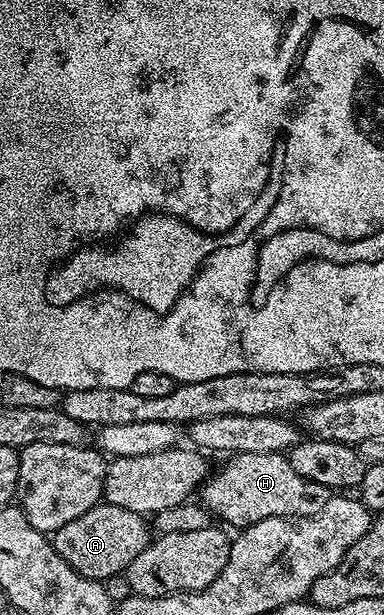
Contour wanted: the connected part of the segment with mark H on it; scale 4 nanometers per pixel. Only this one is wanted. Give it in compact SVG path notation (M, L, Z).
M283 453L236 454L227 460L229 462L217 474L215 471L203 483L202 495L204 494L204 498L202 498L202 502L215 517L217 514L221 518L221 520L219 519L221 523L229 522L229 524L224 523L229 527L252 526L258 520L267 518L308 518L314 512L318 512L318 508L322 508L328 503L330 491L322 484L314 484L309 478L298 476L298 472L294 472L294 468L288 463L287 457Z

